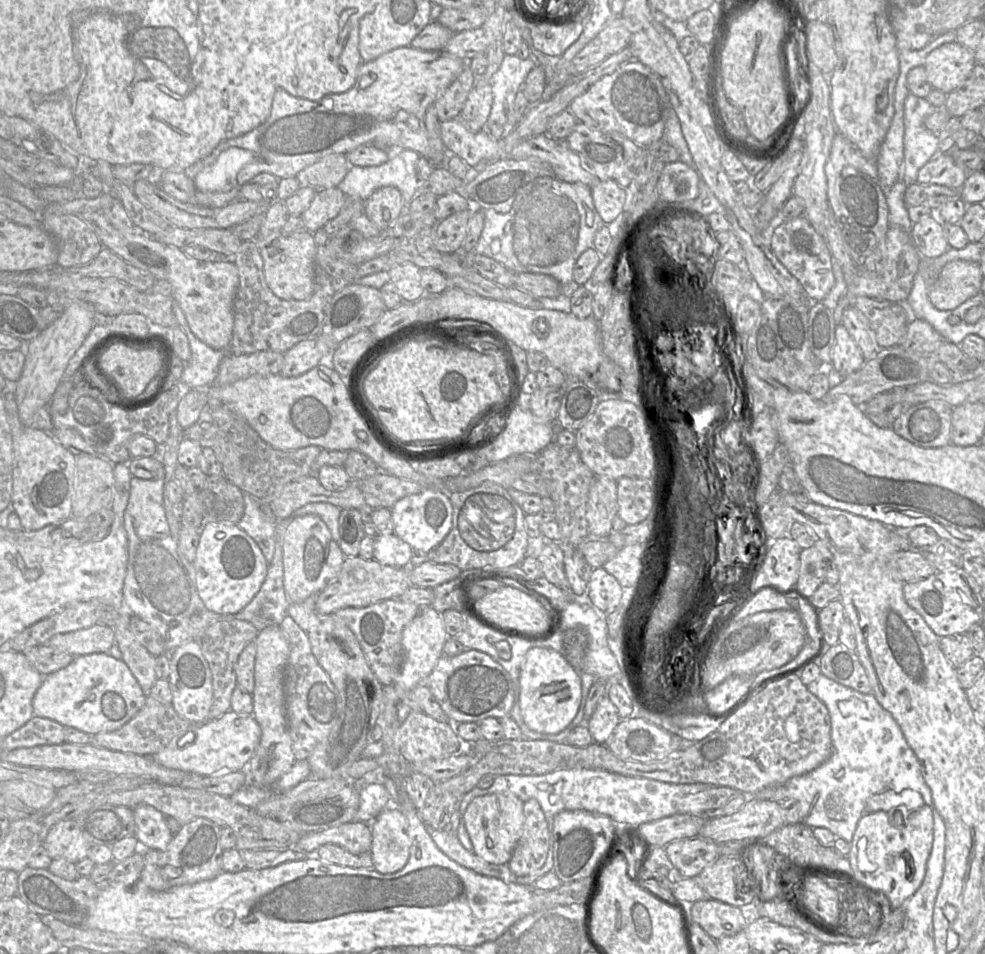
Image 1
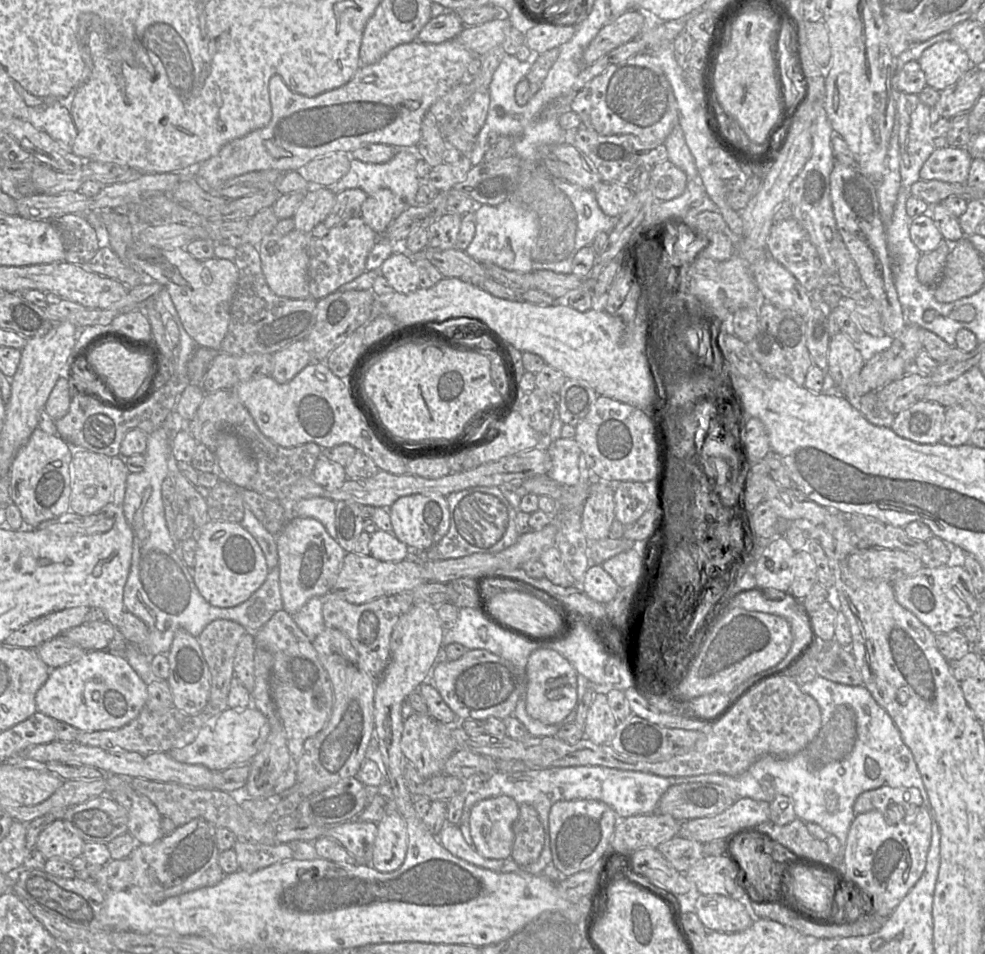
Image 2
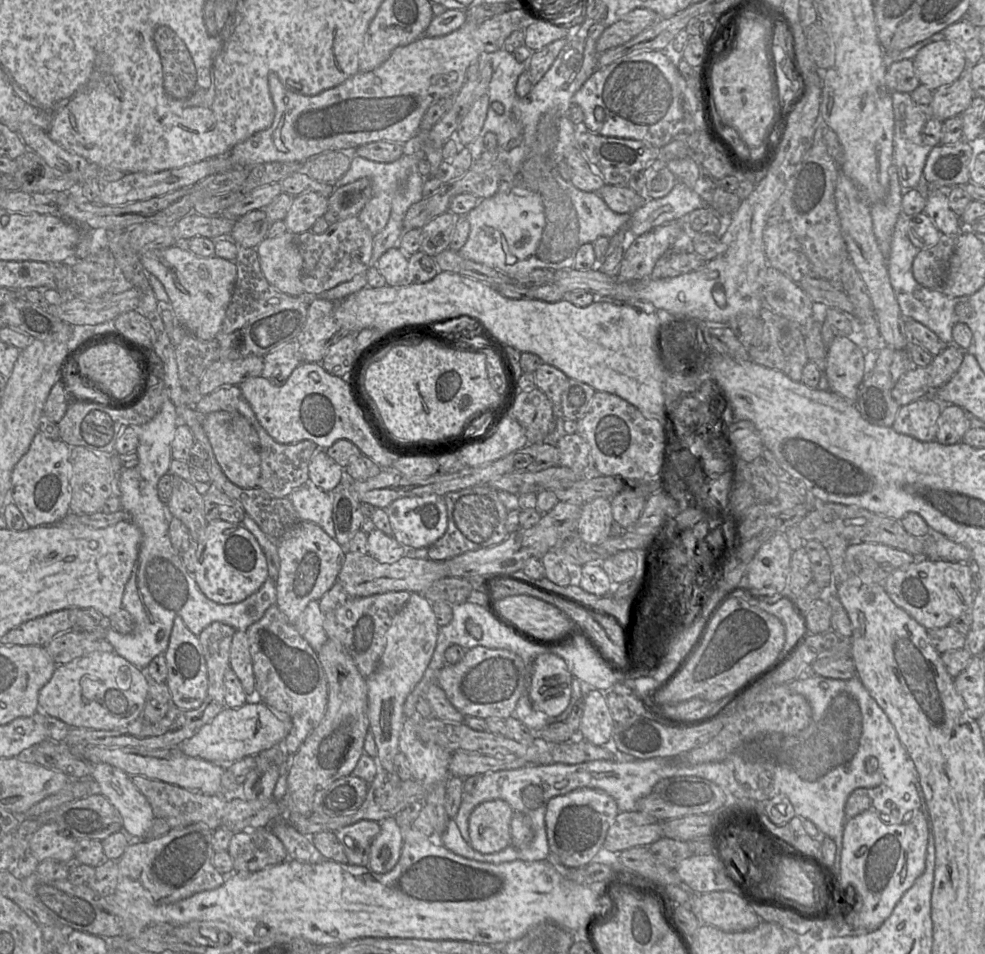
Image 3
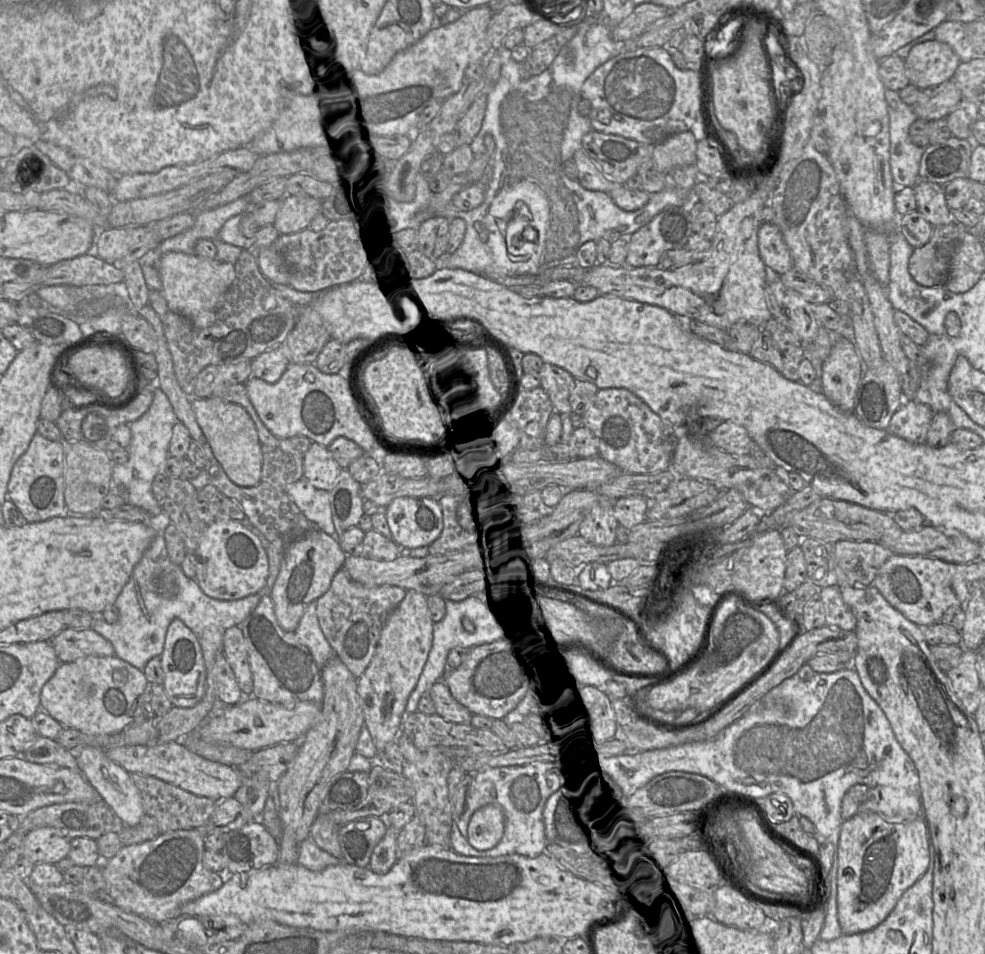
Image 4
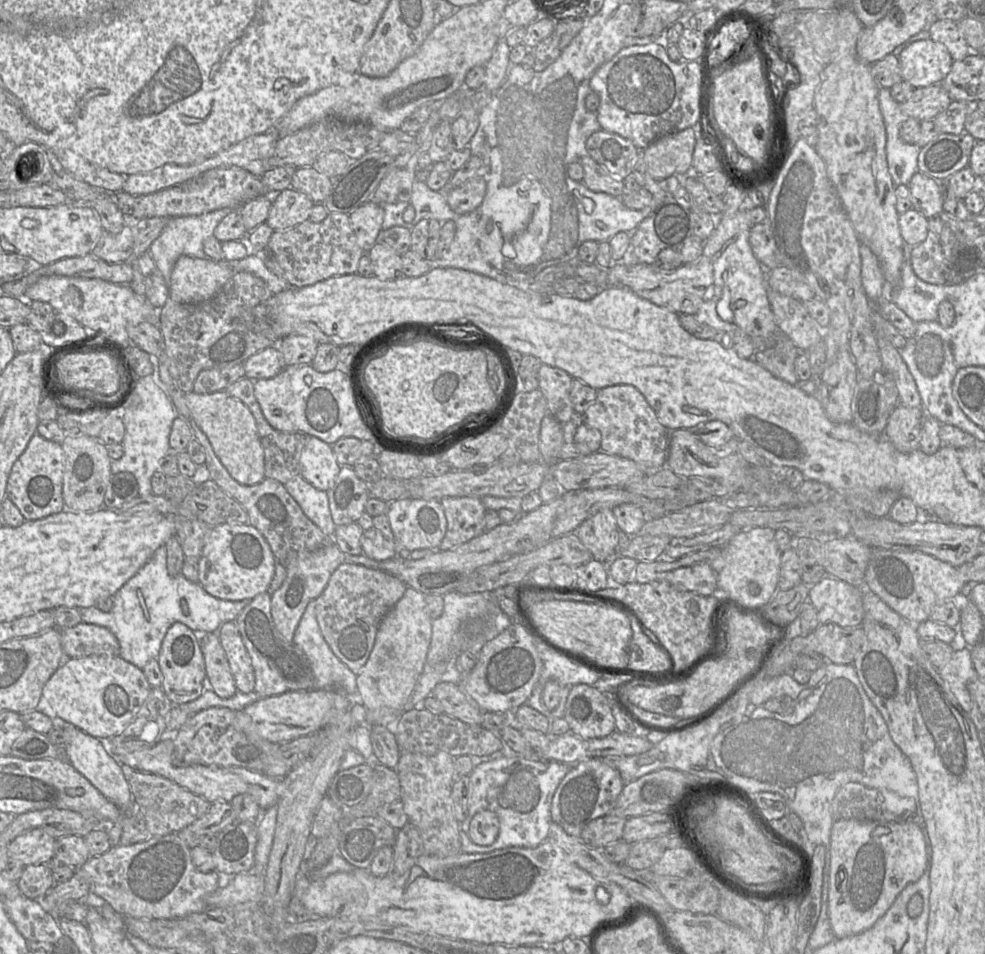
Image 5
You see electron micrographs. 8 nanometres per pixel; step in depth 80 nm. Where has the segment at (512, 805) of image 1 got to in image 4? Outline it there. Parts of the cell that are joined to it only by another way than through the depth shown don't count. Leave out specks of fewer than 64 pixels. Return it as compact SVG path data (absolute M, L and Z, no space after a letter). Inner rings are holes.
M488 804L472 815L467 840L477 850L489 850L501 841L504 830L505 817L501 806Z

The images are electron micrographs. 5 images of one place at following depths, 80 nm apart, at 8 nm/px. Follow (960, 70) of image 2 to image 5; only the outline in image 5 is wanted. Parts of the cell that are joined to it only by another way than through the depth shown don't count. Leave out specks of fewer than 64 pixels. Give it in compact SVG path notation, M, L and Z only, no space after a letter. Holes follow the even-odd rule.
M931 39L912 43L900 53L898 59L902 81L914 88L940 84L953 63L947 47Z

